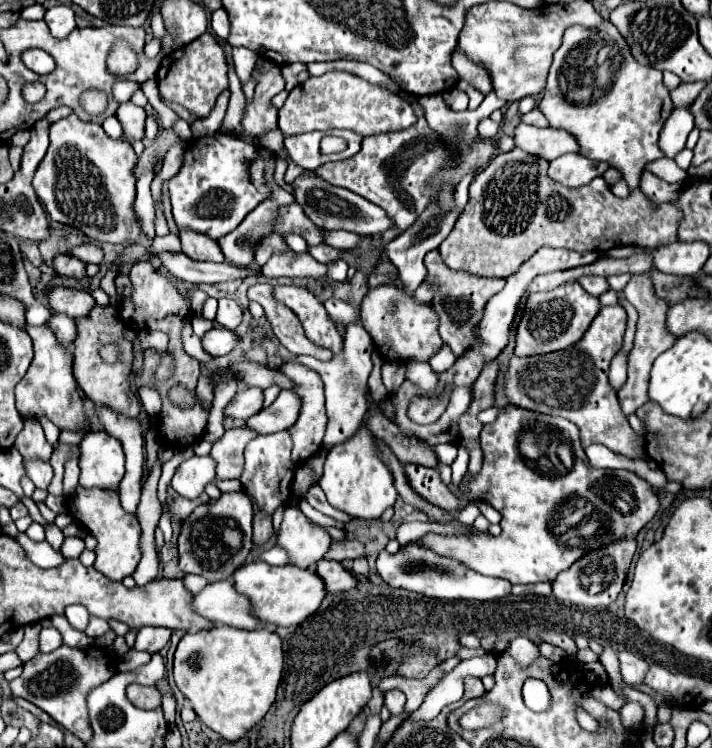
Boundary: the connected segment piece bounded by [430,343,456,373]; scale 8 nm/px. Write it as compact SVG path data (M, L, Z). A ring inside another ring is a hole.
M446 343L440 347L438 353L434 353L434 357L430 357L430 365L438 373L444 371L444 369L448 369L450 365L454 365L454 361L456 361L456 355L452 353L452 349L448 349Z

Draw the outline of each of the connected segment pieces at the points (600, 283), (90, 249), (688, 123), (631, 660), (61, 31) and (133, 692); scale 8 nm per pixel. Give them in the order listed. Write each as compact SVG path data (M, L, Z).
M580 277L578 283L584 287L584 291L588 291L590 295L602 295L604 291L608 291L608 283L604 277Z
M90 243L74 247L74 249L70 249L70 253L76 255L76 257L82 257L84 263L100 263L102 257L104 257L102 249L98 245L90 245Z
M688 107L674 109L672 115L668 117L668 121L660 133L660 141L658 141L664 157L674 159L682 149L686 149L686 139L692 129L694 129L694 117L692 117L690 109Z
M622 651L618 653L620 657L620 667L622 667L622 675L624 675L624 681L632 681L634 685L640 685L648 673L648 663L634 655L634 653L628 653L628 651Z
M54 5L46 11L44 21L50 29L50 35L56 39L64 39L72 33L72 29L76 27L76 19L74 19L74 11L68 5Z
M128 685L126 689L126 697L134 707L140 709L156 709L160 705L160 693L152 687L142 687L142 685Z

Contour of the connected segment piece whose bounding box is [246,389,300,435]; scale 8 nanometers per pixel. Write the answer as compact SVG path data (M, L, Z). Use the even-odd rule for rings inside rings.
M284 389L284 391L280 391L280 395L276 397L276 401L270 407L248 417L246 427L258 435L286 431L296 423L298 413L300 413L300 399L296 397L296 393Z

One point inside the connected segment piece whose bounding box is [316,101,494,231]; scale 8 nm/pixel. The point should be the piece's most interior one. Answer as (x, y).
(392, 170)

